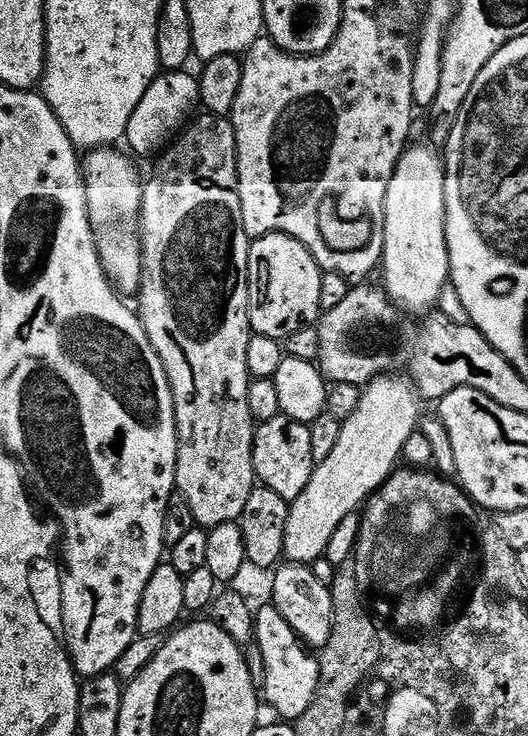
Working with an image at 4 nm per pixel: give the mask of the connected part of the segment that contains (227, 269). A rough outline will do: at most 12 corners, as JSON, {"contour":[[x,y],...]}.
{"contour":[[231,119],[144,184],[138,315],[195,522],[258,487]]}

